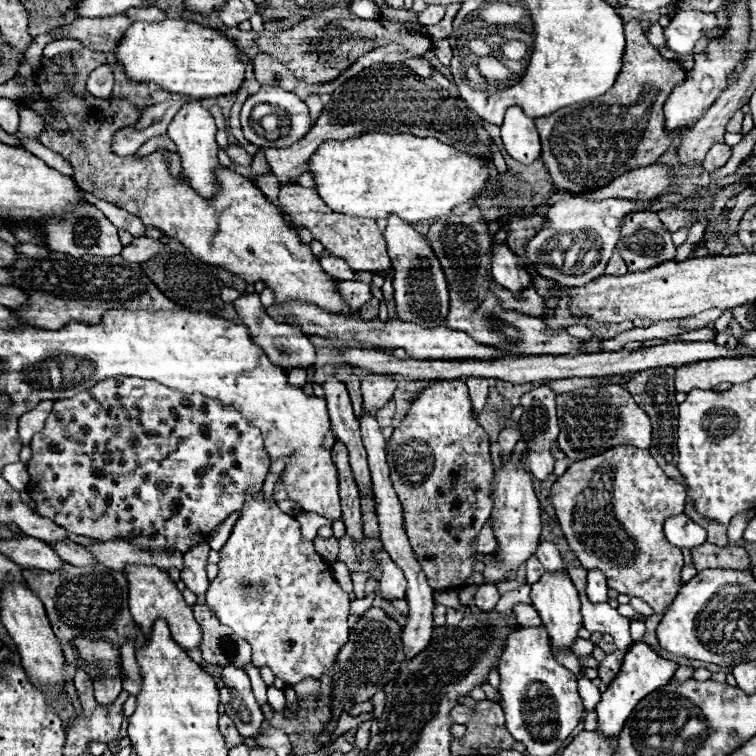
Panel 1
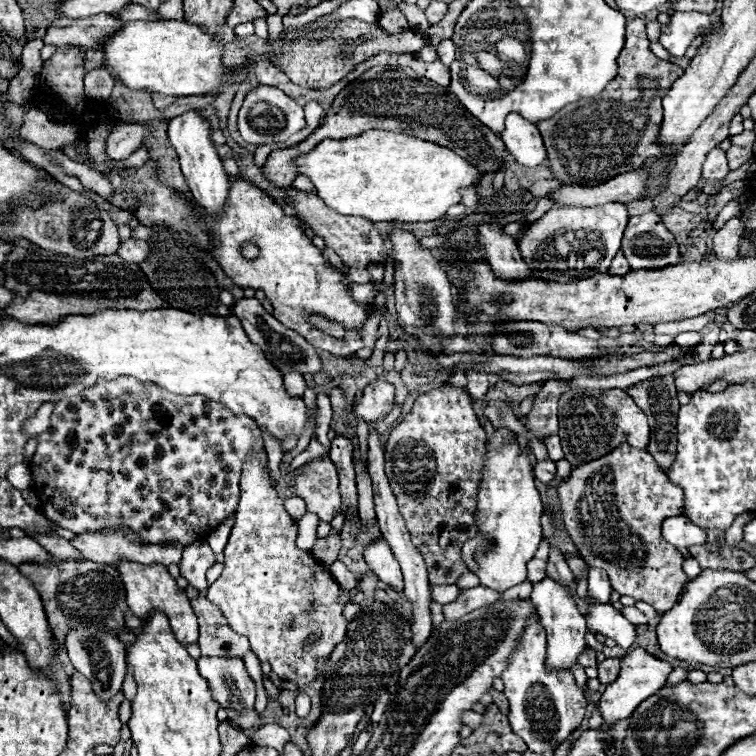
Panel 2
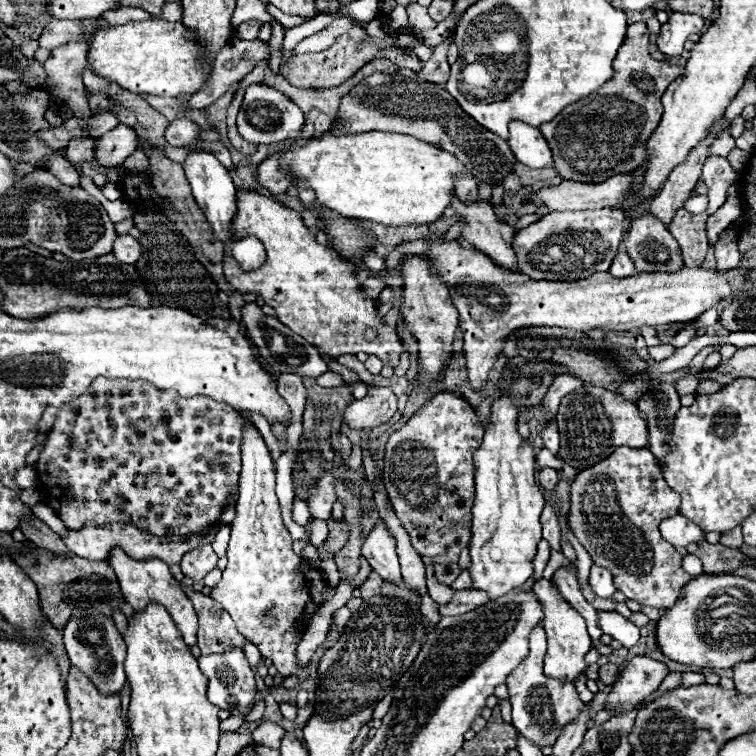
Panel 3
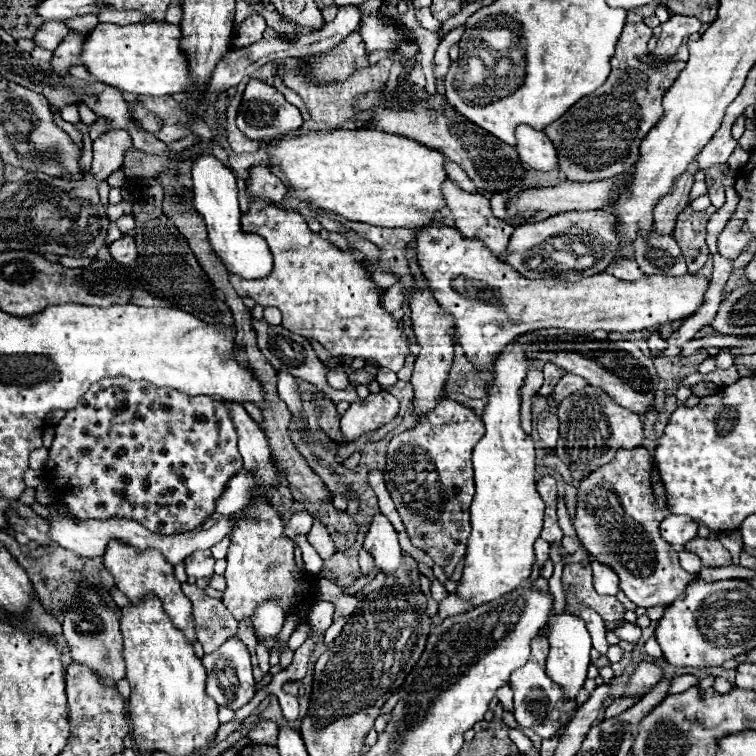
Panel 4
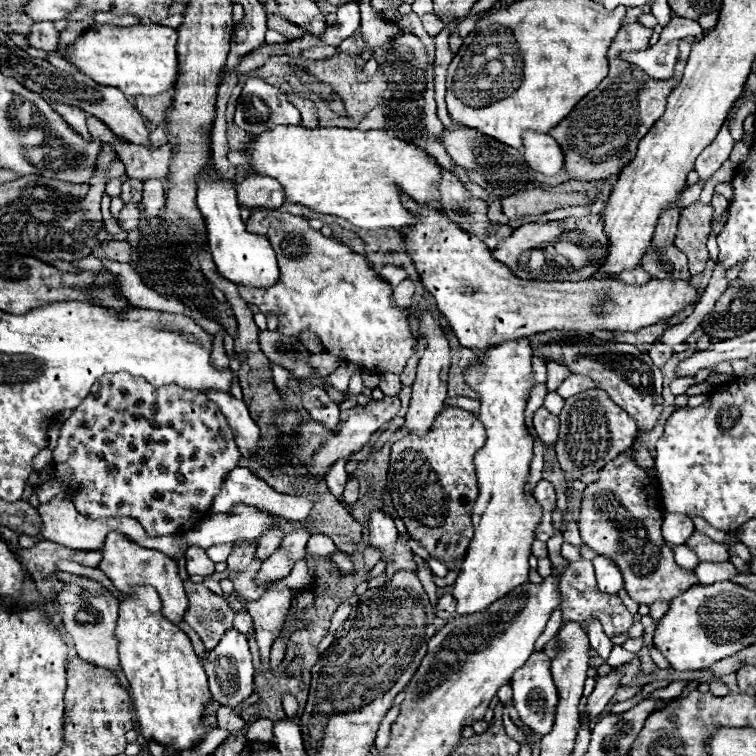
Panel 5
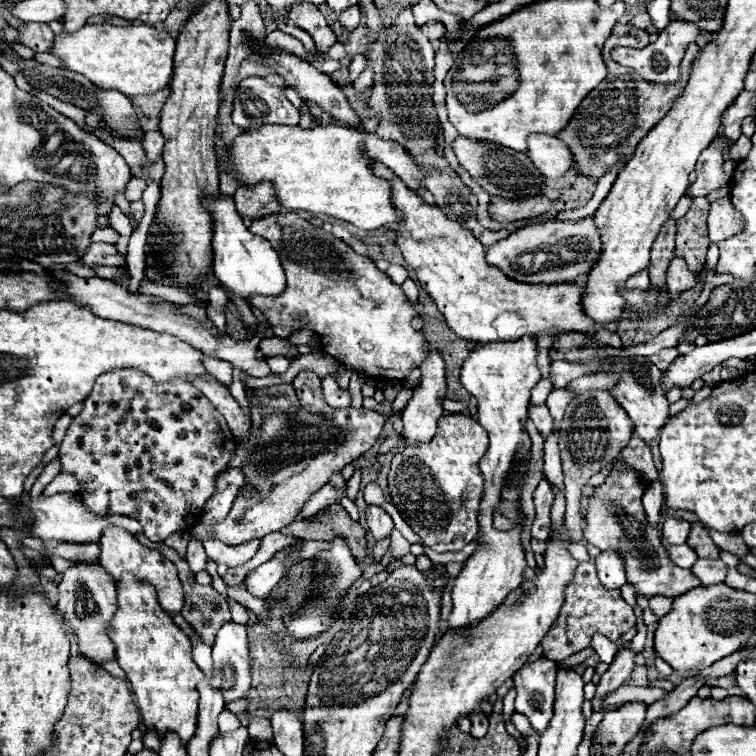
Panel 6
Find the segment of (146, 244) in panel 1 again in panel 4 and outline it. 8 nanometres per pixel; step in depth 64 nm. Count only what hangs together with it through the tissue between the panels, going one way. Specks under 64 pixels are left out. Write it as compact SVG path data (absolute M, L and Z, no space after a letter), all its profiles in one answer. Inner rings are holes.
M122 236L110 244L110 256L120 264L132 264L136 260L136 254L138 250L132 236Z

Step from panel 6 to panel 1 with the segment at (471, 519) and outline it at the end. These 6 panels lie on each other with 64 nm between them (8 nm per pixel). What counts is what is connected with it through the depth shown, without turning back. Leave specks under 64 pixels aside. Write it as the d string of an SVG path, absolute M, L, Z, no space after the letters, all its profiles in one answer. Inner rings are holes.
M438 378L438 380L430 380L428 388L424 388L416 400L412 402L408 414L404 416L404 420L400 422L398 428L394 428L392 432L392 438L388 440L388 466L390 466L390 478L394 482L394 488L396 488L396 494L402 502L402 510L404 510L404 526L406 526L406 534L408 534L408 540L410 540L410 546L416 554L416 560L420 562L422 566L422 572L426 574L426 580L432 588L450 588L450 586L462 586L470 576L476 574L474 566L480 562L480 552L476 550L476 536L480 532L480 528L484 526L484 522L490 518L490 512L492 512L492 506L494 506L494 500L490 496L490 488L492 488L492 480L494 480L494 464L492 464L492 458L490 458L490 442L488 442L488 434L482 430L482 426L476 422L476 418L472 416L472 408L470 408L470 398L468 398L468 388L464 384L464 380L444 380L444 378ZM444 436L468 436L468 440L462 444L462 450L456 452L454 448L450 448L450 444L444 446Z

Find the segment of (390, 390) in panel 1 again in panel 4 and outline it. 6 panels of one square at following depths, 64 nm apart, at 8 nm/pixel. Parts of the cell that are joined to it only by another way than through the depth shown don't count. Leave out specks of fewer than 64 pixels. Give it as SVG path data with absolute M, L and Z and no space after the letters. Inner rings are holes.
M380 390L376 394L368 394L368 398L360 402L352 402L340 420L340 430L344 440L350 444L366 432L388 424L396 414L398 400L388 390Z

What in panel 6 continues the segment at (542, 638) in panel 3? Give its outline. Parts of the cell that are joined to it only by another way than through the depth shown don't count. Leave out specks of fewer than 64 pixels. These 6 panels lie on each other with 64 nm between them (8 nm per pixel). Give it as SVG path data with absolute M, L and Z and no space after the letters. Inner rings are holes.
M538 658L514 674L516 712L524 714L536 732L548 728L554 714L554 682L556 662Z

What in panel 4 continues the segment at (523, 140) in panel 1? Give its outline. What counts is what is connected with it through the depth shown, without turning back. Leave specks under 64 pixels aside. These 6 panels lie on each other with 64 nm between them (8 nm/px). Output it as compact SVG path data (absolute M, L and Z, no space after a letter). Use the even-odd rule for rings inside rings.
M520 124L520 126L516 126L514 136L516 136L514 148L518 150L522 164L526 164L534 170L542 170L542 172L554 170L558 166L556 150L544 132Z

